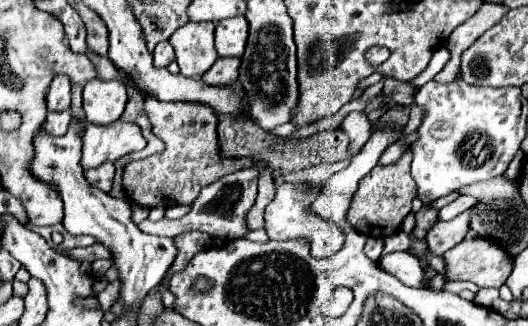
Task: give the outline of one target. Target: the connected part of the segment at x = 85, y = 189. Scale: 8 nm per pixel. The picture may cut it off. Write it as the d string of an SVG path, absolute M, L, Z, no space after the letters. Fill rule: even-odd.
M70 124L70 130L62 138L48 138L48 144L38 144L38 134L34 138L34 158L28 164L28 170L32 176L48 186L52 186L62 202L64 202L64 228L68 234L80 236L90 234L108 250L112 252L112 260L118 266L120 280L122 280L122 292L120 302L136 308L144 300L144 296L162 282L168 268L172 266L176 258L176 244L174 238L160 238L150 236L138 230L138 226L130 218L130 202L112 198L106 192L90 186L82 176L80 156L82 156L82 134L78 134L80 128Z

